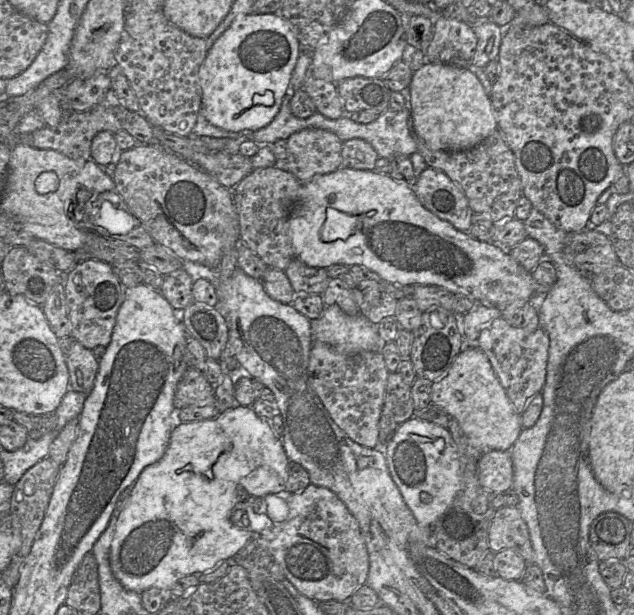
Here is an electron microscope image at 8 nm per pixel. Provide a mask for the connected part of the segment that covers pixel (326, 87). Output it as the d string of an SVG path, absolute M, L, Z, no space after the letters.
M311 65L306 72L303 89L312 99L316 112L329 119L338 119L346 114L338 95L337 84L313 76Z

